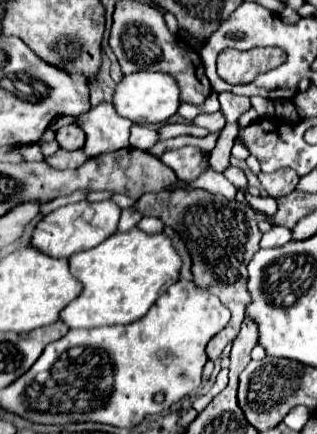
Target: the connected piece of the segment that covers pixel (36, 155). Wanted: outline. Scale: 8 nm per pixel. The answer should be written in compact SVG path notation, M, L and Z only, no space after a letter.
M32 143L32 145L26 145L26 147L20 147L20 153L26 161L42 161L44 155L40 151L40 145L38 143Z

